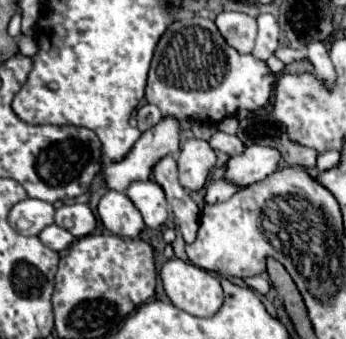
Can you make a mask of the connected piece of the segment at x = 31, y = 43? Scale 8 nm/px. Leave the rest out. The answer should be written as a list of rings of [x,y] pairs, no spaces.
[[[23,35],[23,37],[19,39],[19,51],[21,51],[23,55],[27,55],[27,57],[33,57],[33,55],[39,51],[35,37],[31,37],[31,35]]]

